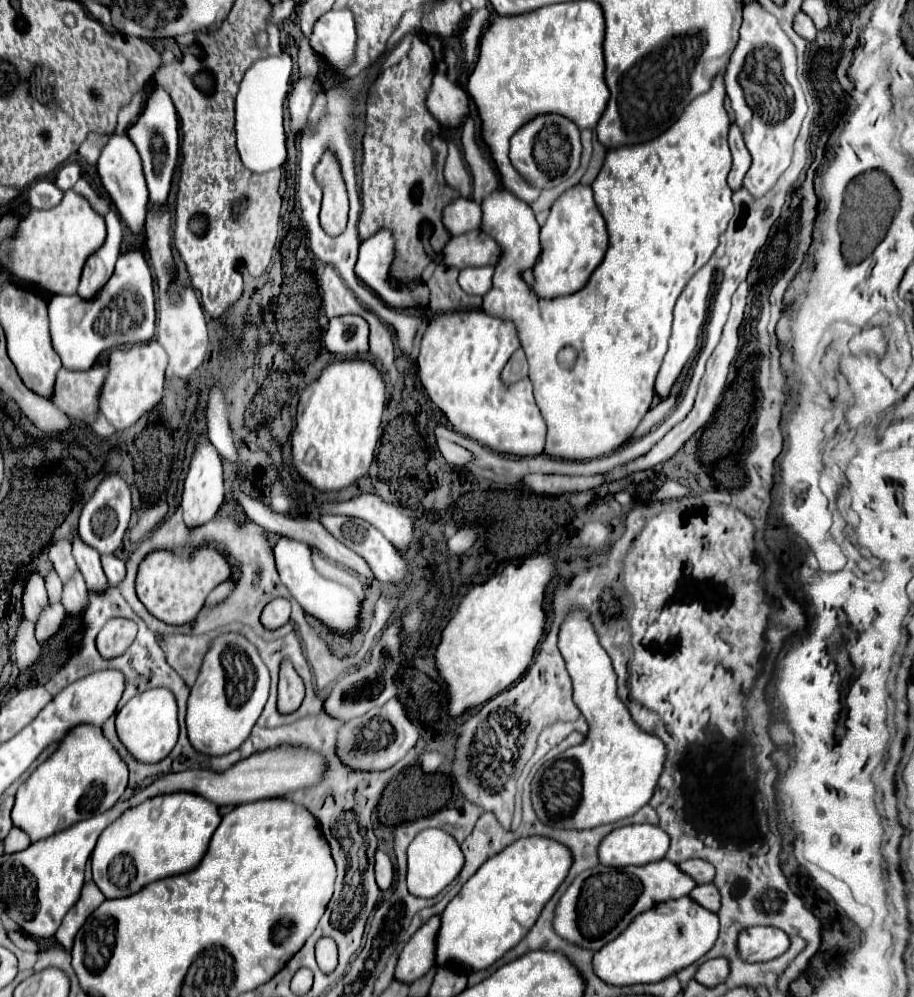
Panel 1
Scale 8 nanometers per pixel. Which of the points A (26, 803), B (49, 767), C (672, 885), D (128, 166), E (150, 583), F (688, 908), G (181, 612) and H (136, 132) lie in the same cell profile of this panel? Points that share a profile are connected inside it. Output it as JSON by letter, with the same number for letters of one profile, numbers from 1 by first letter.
{"A":1,"B":1,"C":2,"D":3,"E":4,"F":5,"G":4,"H":6}

